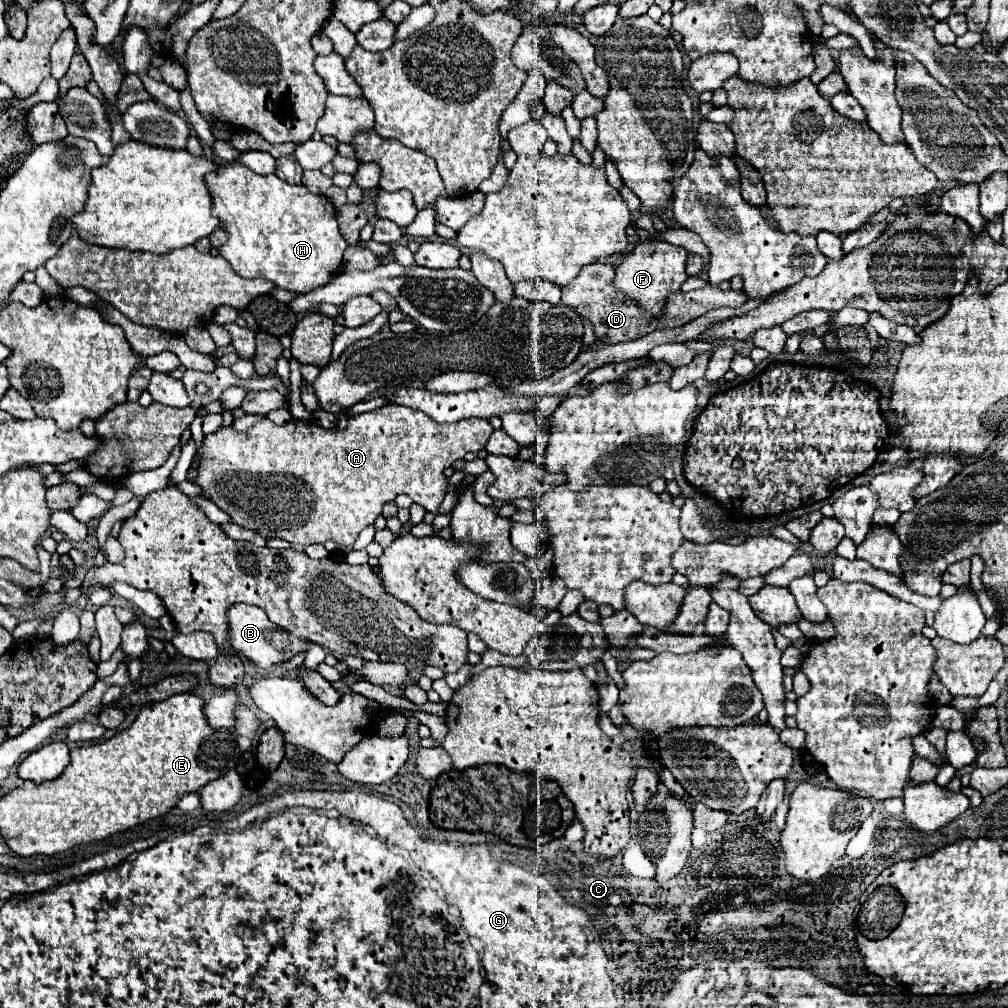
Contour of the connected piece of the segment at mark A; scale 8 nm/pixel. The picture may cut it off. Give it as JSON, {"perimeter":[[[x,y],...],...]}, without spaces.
{"perimeter":[[[384,405],[380,409],[374,409],[374,411],[368,411],[368,413],[360,413],[360,415],[352,415],[350,421],[348,421],[348,427],[346,429],[324,429],[312,421],[288,421],[286,425],[274,425],[270,419],[262,419],[260,423],[256,423],[254,427],[250,427],[248,431],[236,431],[234,427],[222,427],[210,435],[204,437],[202,441],[202,447],[198,449],[198,465],[196,465],[196,479],[194,483],[202,487],[202,493],[212,501],[216,503],[222,511],[226,511],[232,519],[232,523],[244,527],[244,529],[252,529],[256,531],[258,535],[262,535],[264,539],[268,537],[280,537],[280,539],[286,539],[288,543],[292,545],[300,545],[300,547],[306,547],[306,545],[312,545],[312,543],[326,543],[328,539],[334,539],[338,545],[354,545],[358,533],[366,527],[366,525],[372,525],[376,521],[376,517],[382,513],[382,505],[392,501],[398,493],[406,493],[412,497],[414,503],[422,505],[426,511],[430,513],[436,513],[440,503],[444,501],[444,495],[446,495],[446,485],[448,485],[448,477],[444,475],[444,469],[454,465],[454,461],[462,459],[468,451],[480,451],[490,433],[492,433],[492,425],[486,421],[486,419],[476,419],[476,417],[470,417],[470,419],[460,419],[456,423],[436,423],[434,419],[430,419],[426,413],[422,411],[416,411],[416,409],[410,409],[410,407],[402,407],[402,405]]]}

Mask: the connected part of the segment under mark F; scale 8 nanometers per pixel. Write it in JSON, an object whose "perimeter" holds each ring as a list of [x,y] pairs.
{"perimeter":[[[638,241],[632,251],[624,253],[622,263],[616,265],[614,287],[636,301],[640,309],[650,311],[654,319],[660,319],[666,313],[666,297],[670,293],[678,293],[682,283],[688,279],[686,261],[688,251],[684,247],[676,247],[666,241]]]}

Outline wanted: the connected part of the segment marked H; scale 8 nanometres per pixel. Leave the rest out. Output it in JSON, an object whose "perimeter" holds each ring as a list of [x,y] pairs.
{"perimeter":[[[240,163],[218,165],[216,173],[206,175],[208,191],[214,197],[214,211],[220,219],[220,227],[230,235],[228,243],[220,247],[220,255],[232,265],[232,269],[244,279],[268,279],[276,283],[280,289],[288,289],[294,293],[308,293],[320,285],[326,285],[332,275],[342,269],[342,253],[348,247],[344,241],[336,217],[334,207],[324,195],[310,193],[304,185],[290,185],[278,179],[274,173],[256,175],[248,171]]]}

